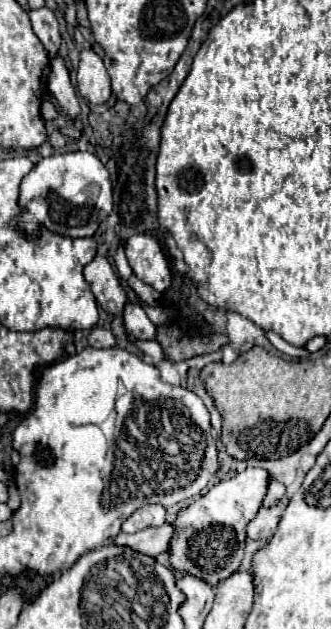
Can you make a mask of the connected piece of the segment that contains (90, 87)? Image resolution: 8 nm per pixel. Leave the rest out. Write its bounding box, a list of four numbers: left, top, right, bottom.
[78,50,112,104]

